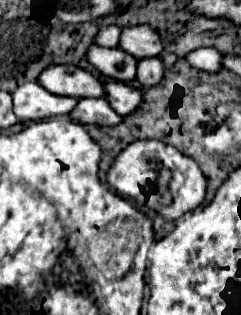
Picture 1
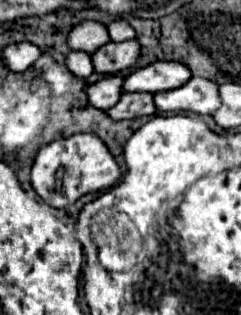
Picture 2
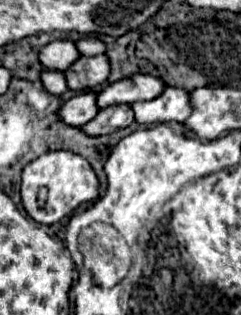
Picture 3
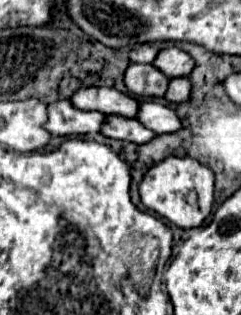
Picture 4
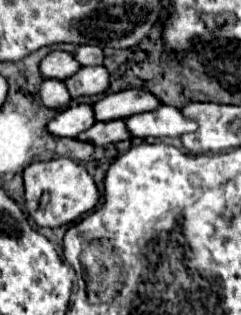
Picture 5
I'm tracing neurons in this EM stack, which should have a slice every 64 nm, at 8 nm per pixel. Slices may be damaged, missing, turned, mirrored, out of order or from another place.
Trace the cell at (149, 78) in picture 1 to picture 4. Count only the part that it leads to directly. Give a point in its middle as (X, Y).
(178, 90)

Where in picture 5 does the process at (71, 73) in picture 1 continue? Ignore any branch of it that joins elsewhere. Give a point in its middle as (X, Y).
(128, 103)

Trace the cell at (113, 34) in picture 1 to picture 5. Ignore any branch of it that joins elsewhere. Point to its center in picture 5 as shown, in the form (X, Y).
(89, 55)

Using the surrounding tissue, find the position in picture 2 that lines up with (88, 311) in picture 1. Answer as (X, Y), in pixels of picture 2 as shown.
(145, 303)

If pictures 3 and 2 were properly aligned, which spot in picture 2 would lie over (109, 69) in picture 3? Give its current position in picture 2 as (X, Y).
(129, 57)

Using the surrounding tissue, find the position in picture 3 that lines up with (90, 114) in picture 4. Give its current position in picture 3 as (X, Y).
(137, 106)

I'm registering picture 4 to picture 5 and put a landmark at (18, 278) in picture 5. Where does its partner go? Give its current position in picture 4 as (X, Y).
(222, 278)

